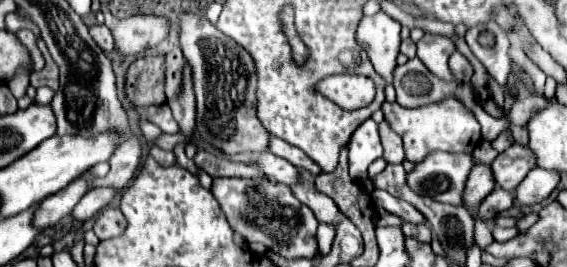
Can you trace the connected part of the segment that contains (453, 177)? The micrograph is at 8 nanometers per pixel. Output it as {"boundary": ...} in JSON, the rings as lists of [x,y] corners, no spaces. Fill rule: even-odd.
{"boundary":[[[429,152],[425,160],[407,172],[407,184],[419,196],[429,196],[445,204],[461,204],[463,184],[473,168],[469,154]]]}

